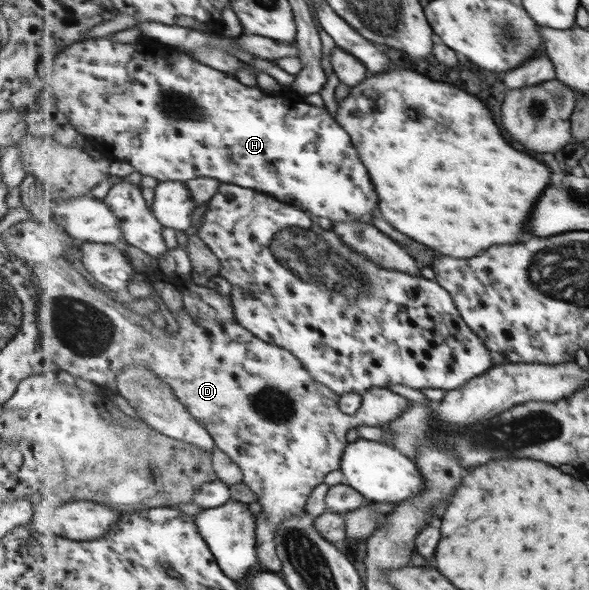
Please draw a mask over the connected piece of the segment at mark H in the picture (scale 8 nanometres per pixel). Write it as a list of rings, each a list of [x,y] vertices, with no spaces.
[[[109,36],[85,39],[66,47],[57,54],[53,69],[53,77],[51,77],[51,70],[45,70],[45,77],[41,77],[41,89],[38,91],[36,106],[58,120],[62,119],[71,123],[79,133],[94,141],[102,155],[106,156],[111,163],[128,162],[139,175],[150,175],[158,182],[185,183],[200,177],[213,177],[227,184],[245,186],[246,189],[268,194],[278,201],[298,206],[303,211],[318,217],[327,217],[332,223],[354,223],[355,221],[373,223],[374,221],[374,213],[379,208],[379,195],[375,191],[375,185],[349,133],[339,125],[335,118],[331,117],[325,106],[319,108],[303,102],[298,97],[293,98],[288,94],[271,95],[258,86],[243,85],[243,82],[233,75],[223,70],[217,71],[214,66],[205,65],[183,53],[151,55],[145,59],[145,49],[141,47],[141,43],[119,43],[113,41]]]

